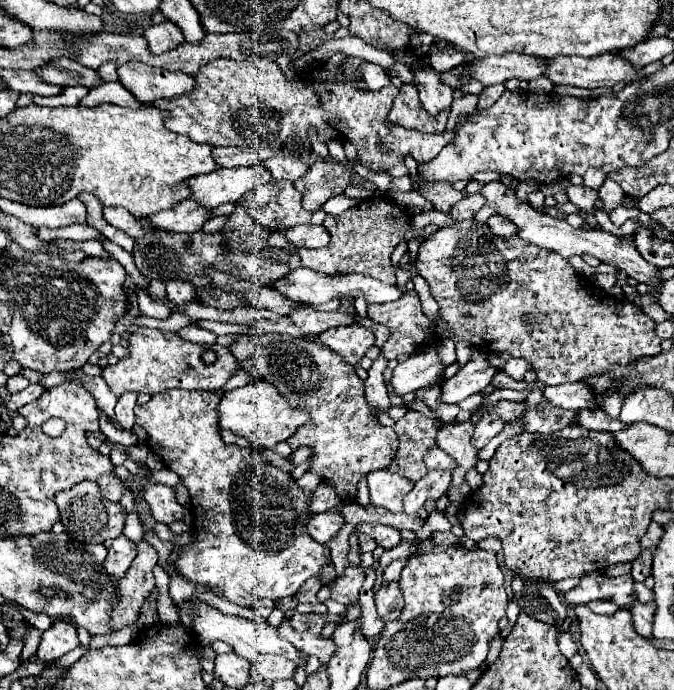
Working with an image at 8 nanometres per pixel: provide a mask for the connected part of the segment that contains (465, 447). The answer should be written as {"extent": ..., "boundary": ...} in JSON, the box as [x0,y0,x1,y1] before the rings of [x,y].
{"extent":[438,422,478,460],"boundary":[[[462,422],[462,424],[444,424],[438,434],[438,446],[444,448],[454,460],[478,460],[476,448],[472,448],[472,432],[474,424],[472,422]]]}

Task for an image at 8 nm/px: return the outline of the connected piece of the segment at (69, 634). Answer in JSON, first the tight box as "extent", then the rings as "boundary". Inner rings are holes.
{"extent":[36,622,78,664],"boundary":[[[56,622],[54,626],[50,626],[40,640],[40,646],[36,650],[36,658],[44,664],[52,664],[56,662],[60,656],[64,656],[66,652],[74,650],[78,646],[78,634],[76,628],[68,622]]]}

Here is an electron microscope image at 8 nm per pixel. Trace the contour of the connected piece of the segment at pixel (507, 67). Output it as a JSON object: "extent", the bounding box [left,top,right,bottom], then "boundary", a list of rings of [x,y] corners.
{"extent":[472,54,540,86],"boundary":[[[504,54],[504,56],[486,56],[474,60],[472,76],[480,80],[484,86],[494,86],[494,84],[504,84],[510,78],[518,80],[536,80],[540,78],[540,58],[536,56],[526,56],[526,54]]]}

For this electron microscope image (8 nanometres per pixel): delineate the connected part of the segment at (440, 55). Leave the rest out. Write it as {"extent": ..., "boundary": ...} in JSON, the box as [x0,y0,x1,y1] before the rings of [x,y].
{"extent":[430,48,462,72],"boundary":[[[448,48],[444,52],[436,52],[436,50],[430,50],[430,66],[436,70],[436,72],[444,72],[444,70],[452,70],[456,68],[458,64],[462,64],[462,54]]]}

